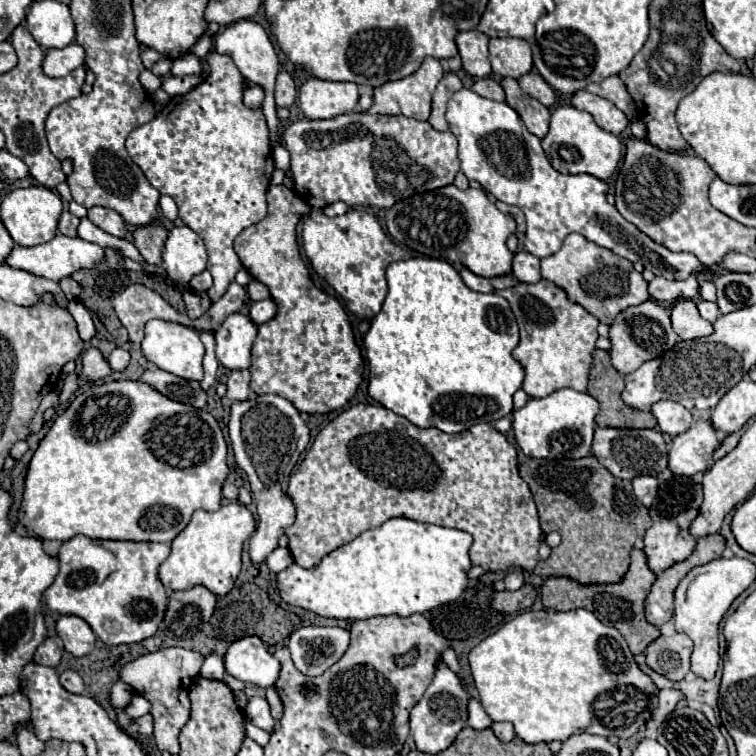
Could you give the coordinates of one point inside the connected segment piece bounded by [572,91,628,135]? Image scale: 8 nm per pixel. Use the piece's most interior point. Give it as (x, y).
(606, 114)

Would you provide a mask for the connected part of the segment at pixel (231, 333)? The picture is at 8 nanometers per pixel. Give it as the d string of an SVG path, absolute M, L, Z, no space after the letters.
M236 313L230 315L220 331L216 331L216 357L224 369L248 369L250 367L250 347L256 339L256 325L250 317Z

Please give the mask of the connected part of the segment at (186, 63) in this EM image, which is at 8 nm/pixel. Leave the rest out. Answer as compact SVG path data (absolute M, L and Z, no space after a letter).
M190 53L183 58L174 60L170 72L172 75L181 77L195 75L201 72L202 66L201 59Z

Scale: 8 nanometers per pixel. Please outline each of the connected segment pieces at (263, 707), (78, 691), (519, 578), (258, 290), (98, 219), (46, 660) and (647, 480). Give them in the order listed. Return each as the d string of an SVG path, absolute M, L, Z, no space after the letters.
M252 697L248 699L248 705L246 705L246 711L244 715L260 729L272 733L274 731L274 725L276 721L272 719L270 715L270 707L268 707L268 701L266 699L260 699L260 697Z
M64 671L62 675L60 675L60 683L62 683L62 687L66 689L66 691L70 691L70 693L74 693L74 695L82 695L84 693L84 683L82 683L82 677L76 673L76 671Z
M512 571L504 577L504 585L506 585L506 591L516 591L524 585L524 573L522 571Z
M252 279L252 283L246 287L246 291L248 291L248 297L252 301L262 301L262 299L268 299L270 297L268 287L264 287L262 283L258 283L256 279Z
M92 207L88 209L88 215L86 215L96 227L100 227L102 231L114 235L114 237L124 237L124 231L126 231L126 225L124 221L120 219L120 215L116 215L116 211L112 209L104 209L104 207Z
M48 637L44 639L44 643L36 649L34 653L34 661L40 665L48 665L48 667L56 667L62 658L62 649L56 637Z
M640 475L640 477L632 479L632 485L634 485L636 497L638 497L646 507L650 507L652 501L654 501L654 497L656 497L656 491L658 491L658 481L656 481L656 477Z

